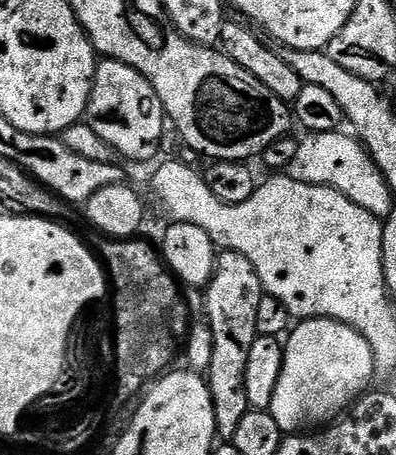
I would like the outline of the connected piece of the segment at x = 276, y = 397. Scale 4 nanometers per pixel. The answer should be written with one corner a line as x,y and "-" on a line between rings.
331,318
304,319
286,337
281,380
273,392
270,414
289,436
316,429
353,406
368,391
376,372
369,342
352,326

